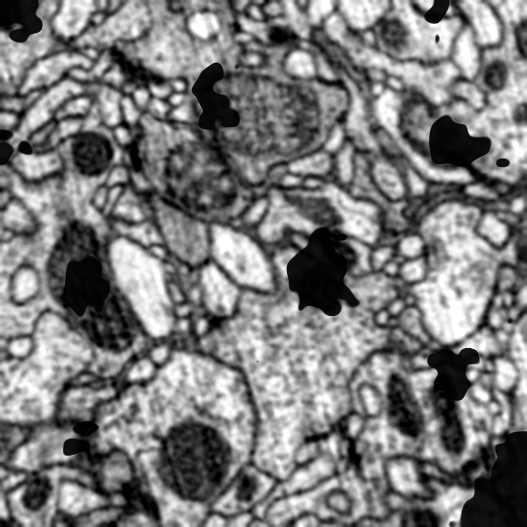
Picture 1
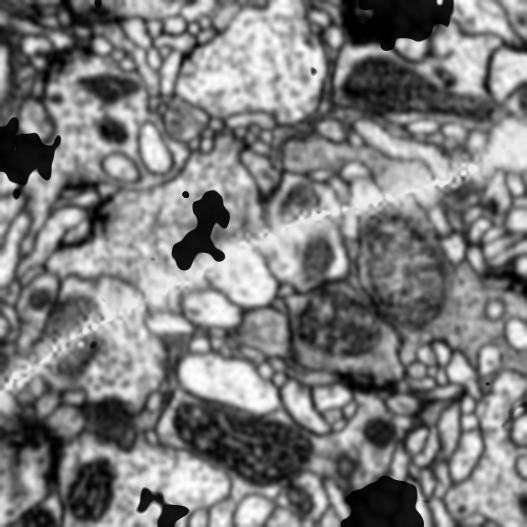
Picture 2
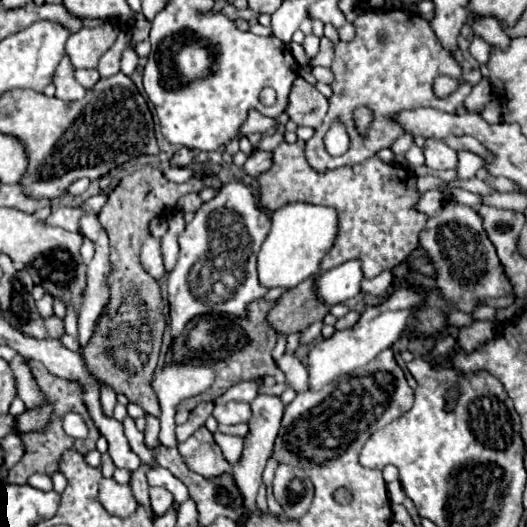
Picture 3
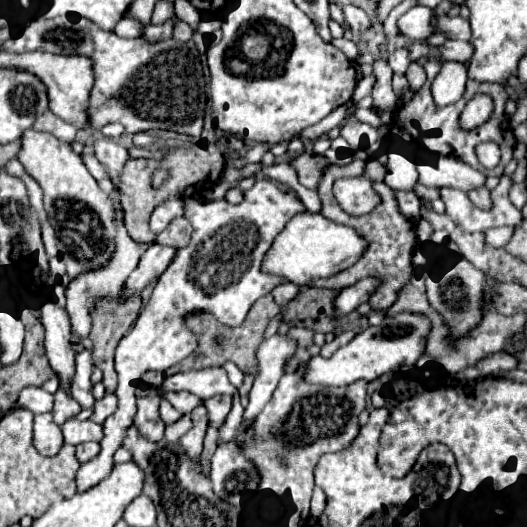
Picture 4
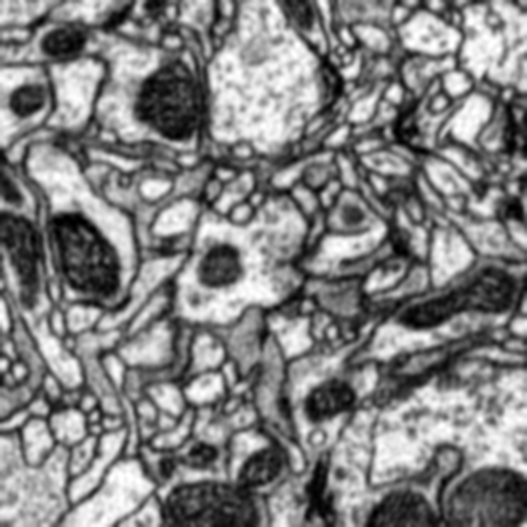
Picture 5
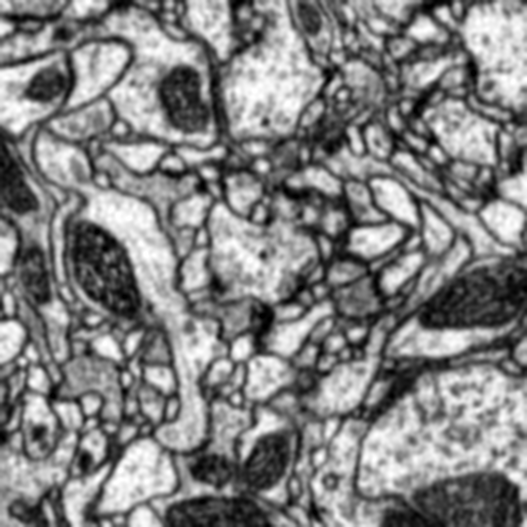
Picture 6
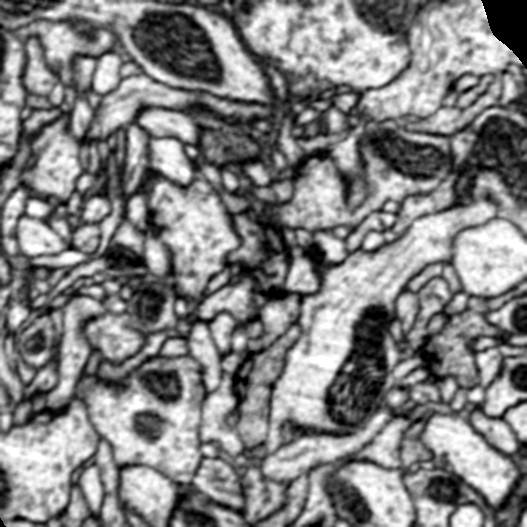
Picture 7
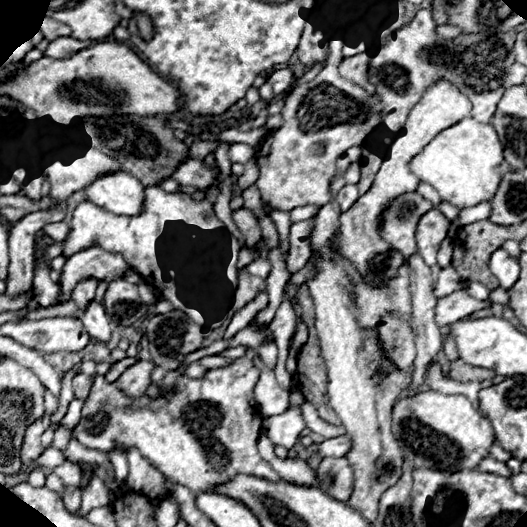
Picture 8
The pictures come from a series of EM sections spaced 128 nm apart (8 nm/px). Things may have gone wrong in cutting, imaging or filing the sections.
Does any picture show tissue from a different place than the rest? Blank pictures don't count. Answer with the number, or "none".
none

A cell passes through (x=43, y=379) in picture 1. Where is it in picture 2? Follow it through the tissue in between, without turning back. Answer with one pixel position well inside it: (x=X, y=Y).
(x=129, y=509)

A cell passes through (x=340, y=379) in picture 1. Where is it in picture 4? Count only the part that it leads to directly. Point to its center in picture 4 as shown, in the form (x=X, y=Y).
(x=392, y=238)

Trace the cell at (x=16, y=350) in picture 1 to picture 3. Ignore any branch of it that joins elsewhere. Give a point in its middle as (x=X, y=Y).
(x=397, y=495)

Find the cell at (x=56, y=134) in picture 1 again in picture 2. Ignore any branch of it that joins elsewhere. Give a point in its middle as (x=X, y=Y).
(x=414, y=443)

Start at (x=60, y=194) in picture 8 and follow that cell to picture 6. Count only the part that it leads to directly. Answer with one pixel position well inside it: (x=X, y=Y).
(x=394, y=276)

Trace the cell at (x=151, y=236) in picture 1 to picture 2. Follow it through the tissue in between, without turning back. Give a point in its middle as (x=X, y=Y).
(x=295, y=397)

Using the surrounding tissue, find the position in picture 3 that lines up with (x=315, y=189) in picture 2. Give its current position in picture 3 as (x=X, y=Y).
(x=198, y=209)

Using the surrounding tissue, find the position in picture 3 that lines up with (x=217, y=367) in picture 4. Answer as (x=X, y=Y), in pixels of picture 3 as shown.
(x=252, y=376)

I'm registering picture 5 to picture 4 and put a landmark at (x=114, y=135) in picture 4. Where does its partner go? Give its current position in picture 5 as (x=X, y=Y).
(x=108, y=143)

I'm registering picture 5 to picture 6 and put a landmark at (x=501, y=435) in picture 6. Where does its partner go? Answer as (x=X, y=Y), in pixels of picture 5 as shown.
(x=507, y=427)

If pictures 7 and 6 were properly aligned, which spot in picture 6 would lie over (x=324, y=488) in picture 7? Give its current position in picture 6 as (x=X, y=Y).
(x=38, y=206)

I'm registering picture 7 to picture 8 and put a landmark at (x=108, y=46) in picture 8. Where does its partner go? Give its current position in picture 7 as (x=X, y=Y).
(x=206, y=3)

